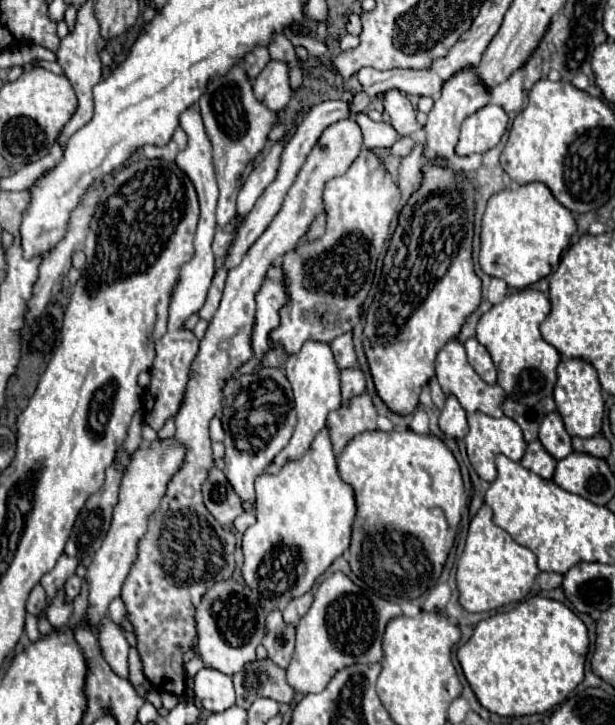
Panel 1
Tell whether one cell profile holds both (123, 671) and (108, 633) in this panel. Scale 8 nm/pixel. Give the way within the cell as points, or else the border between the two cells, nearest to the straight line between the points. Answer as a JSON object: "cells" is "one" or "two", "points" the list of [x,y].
{"cells":"one","points":[[115,663]]}

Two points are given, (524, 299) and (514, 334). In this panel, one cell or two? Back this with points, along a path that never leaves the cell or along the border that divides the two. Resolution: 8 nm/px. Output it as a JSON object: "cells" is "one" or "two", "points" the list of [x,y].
{"cells":"one","points":[[512,311]]}

